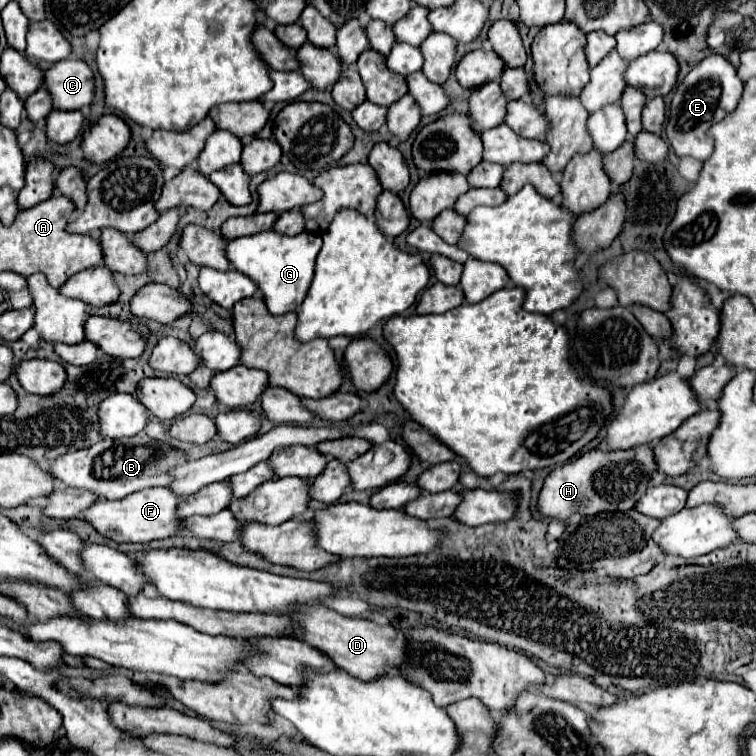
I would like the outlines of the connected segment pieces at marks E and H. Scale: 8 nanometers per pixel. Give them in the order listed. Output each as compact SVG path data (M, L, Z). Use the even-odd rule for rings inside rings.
M710 55L702 59L684 79L678 83L672 103L668 107L668 117L664 123L666 137L670 141L670 147L678 157L694 157L698 161L706 161L712 151L714 143L706 135L706 129L710 129L714 123L722 121L728 113L732 113L742 97L742 81L736 75L736 67L730 65L728 59L722 55Z
M648 445L628 451L588 451L578 459L556 467L544 481L536 509L544 517L570 519L572 515L596 515L602 511L628 511L644 495L650 475L656 471L654 453Z

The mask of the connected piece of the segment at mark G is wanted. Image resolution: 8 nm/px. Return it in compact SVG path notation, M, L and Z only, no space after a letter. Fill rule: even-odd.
M262 231L250 237L238 237L228 241L226 257L234 265L234 271L244 273L246 277L254 279L258 289L264 295L266 309L272 315L284 315L288 311L296 311L306 297L306 291L312 283L314 275L314 261L322 247L322 237L314 233L300 233L294 237L280 235L276 231Z

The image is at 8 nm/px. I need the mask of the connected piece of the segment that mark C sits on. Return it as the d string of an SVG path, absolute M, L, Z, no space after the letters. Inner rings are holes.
M64 59L64 61L54 63L50 69L46 69L44 87L52 97L54 109L60 109L60 111L74 111L74 109L88 107L94 99L94 75L90 67L78 59Z

